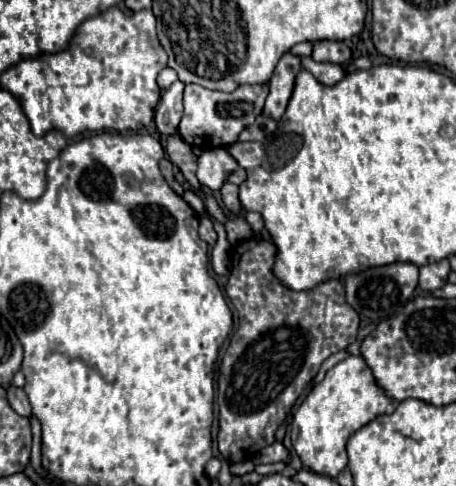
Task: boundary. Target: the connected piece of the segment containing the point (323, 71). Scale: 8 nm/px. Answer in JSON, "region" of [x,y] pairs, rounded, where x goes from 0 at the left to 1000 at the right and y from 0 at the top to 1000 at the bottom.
{"region":[[[678,121],[678,146],[704,171],[739,171],[757,154],[752,134],[739,134],[739,130],[695,130],[686,121]]]}

